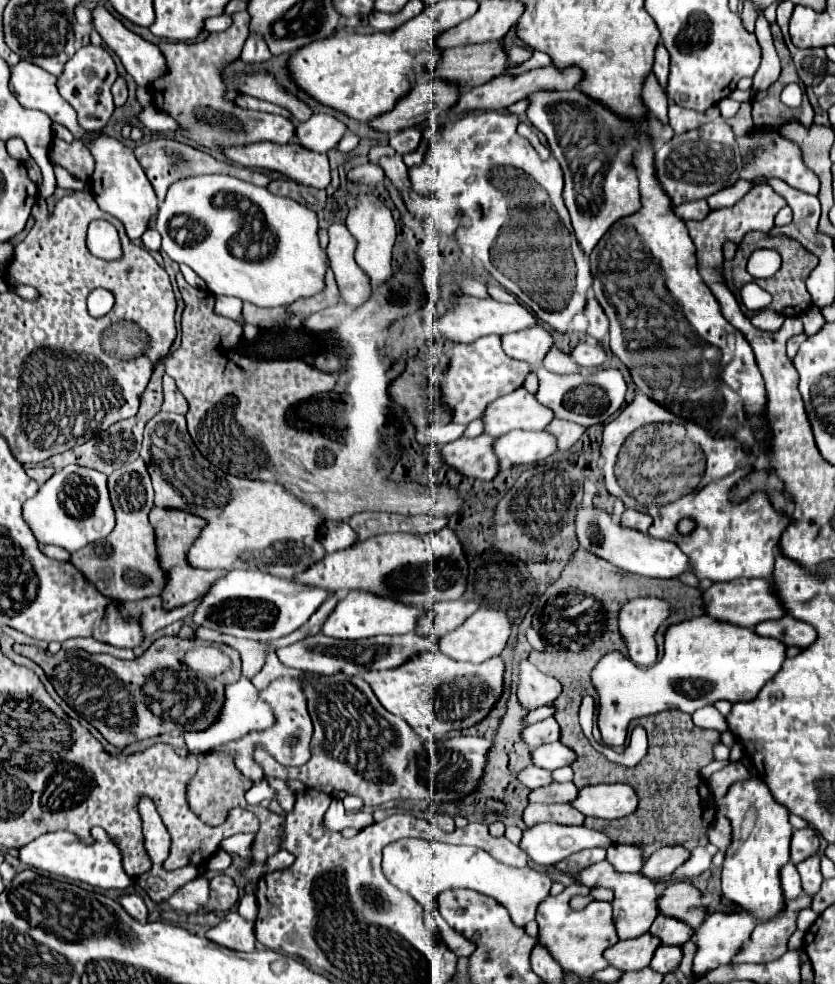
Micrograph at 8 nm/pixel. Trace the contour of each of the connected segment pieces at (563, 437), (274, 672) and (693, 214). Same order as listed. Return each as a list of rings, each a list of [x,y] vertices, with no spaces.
[[[556,418],[546,426],[546,432],[556,438],[558,450],[568,450],[582,436],[584,430],[586,428],[580,426],[580,424],[566,422],[566,420],[556,420]]]
[[[270,652],[270,654],[266,656],[266,664],[262,666],[262,670],[260,670],[256,676],[252,676],[250,680],[254,682],[254,686],[256,686],[258,690],[264,690],[272,680],[276,680],[276,678],[280,678],[280,676],[284,676],[284,674],[288,674],[288,676],[292,676],[292,674],[304,676],[304,674],[298,672],[298,670],[292,670],[292,668],[282,666],[280,660],[276,658],[276,654]]]
[[[698,200],[698,202],[688,202],[682,204],[680,208],[676,208],[676,214],[684,220],[704,220],[708,216],[710,208],[706,204],[706,200]]]

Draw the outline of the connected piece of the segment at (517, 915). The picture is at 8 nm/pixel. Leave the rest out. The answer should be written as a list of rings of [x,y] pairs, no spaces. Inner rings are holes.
[[[400,838],[384,848],[382,858],[382,870],[384,876],[400,890],[410,894],[416,902],[424,906],[424,910],[434,914],[434,920],[440,928],[440,936],[444,944],[456,954],[456,956],[470,956],[474,952],[474,944],[466,940],[462,934],[452,932],[452,928],[440,918],[438,914],[438,894],[448,888],[472,888],[480,894],[496,898],[500,904],[504,904],[510,910],[512,922],[516,926],[526,926],[536,916],[538,904],[548,896],[550,890],[550,876],[544,870],[536,868],[512,868],[506,866],[492,856],[488,856],[484,850],[474,846],[454,846],[454,844],[442,844],[442,842],[428,842],[424,838]]]

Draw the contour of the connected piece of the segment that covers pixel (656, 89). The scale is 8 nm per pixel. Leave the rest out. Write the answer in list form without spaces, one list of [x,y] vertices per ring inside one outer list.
[[[650,74],[646,86],[644,86],[644,102],[648,104],[648,108],[652,110],[654,118],[660,122],[660,118],[668,118],[666,116],[666,94],[662,92],[662,88],[658,86],[654,74]]]

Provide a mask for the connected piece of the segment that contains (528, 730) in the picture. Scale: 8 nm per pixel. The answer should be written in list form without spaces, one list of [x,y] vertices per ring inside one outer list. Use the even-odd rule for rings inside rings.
[[[544,718],[532,726],[526,726],[522,728],[520,732],[522,740],[530,746],[530,748],[538,748],[542,744],[548,744],[548,742],[556,742],[560,738],[560,728],[556,724],[554,718]]]

